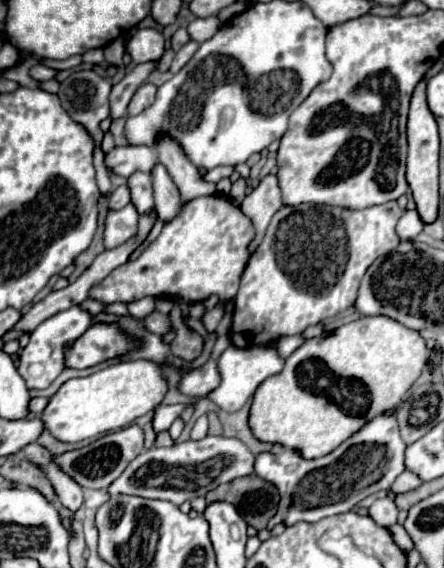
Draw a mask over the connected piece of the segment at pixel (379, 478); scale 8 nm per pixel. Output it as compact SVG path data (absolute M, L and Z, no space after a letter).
M379 415L343 441L337 449L317 459L303 459L297 449L283 449L281 453L257 453L253 473L271 481L281 495L281 505L277 515L271 519L269 529L281 521L285 525L295 525L299 521L313 523L323 517L339 515L351 511L361 499L389 489L395 477L405 469L405 447L407 445L399 435L395 415Z

